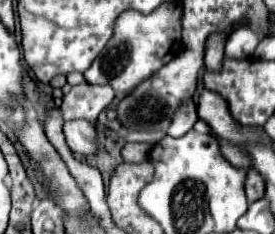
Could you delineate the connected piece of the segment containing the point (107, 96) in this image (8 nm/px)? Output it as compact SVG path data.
M88 82L72 86L72 90L64 96L62 116L64 120L84 118L92 124L98 122L98 114L110 106L114 100L112 86L92 86Z

